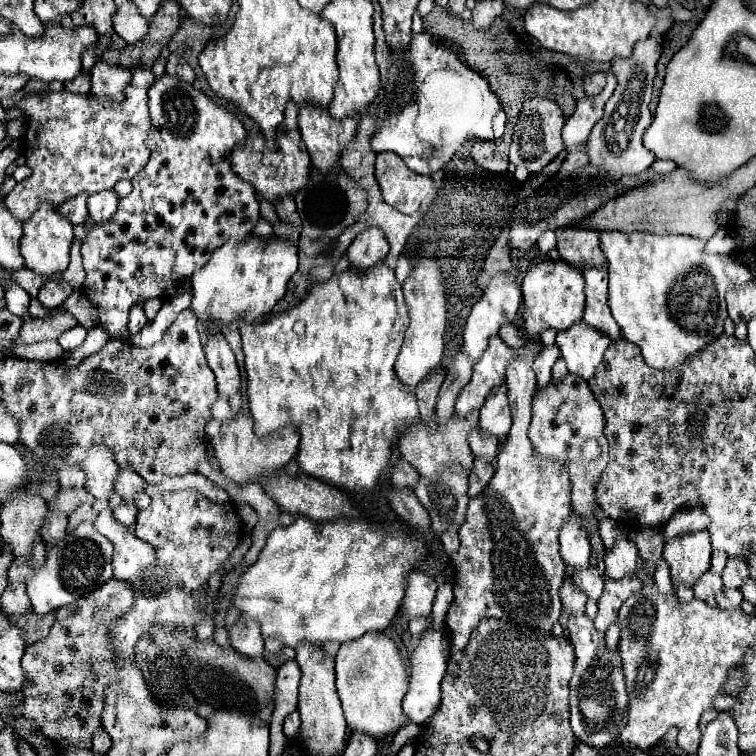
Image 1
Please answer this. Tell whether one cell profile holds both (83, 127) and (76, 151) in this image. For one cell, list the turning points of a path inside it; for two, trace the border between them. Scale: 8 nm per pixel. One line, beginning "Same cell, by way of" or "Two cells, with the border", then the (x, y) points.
Same cell, by way of (75, 142)

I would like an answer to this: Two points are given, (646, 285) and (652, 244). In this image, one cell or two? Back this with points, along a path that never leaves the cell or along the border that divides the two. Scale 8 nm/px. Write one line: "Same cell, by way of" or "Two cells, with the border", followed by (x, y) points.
Same cell, by way of (658, 250)

